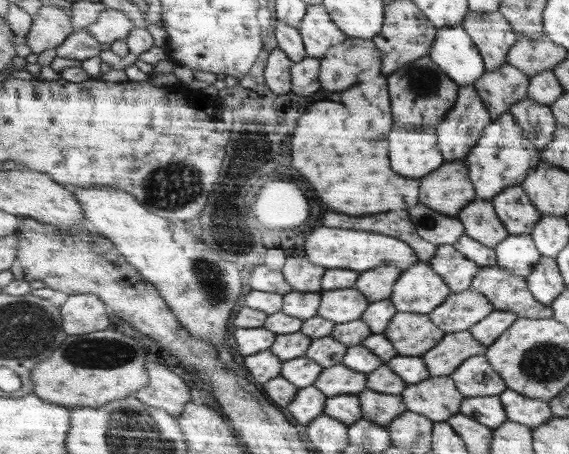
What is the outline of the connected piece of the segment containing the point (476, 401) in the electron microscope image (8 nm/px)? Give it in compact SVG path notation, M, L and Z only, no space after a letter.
M499 395L466 397L460 412L493 429L507 421Z

